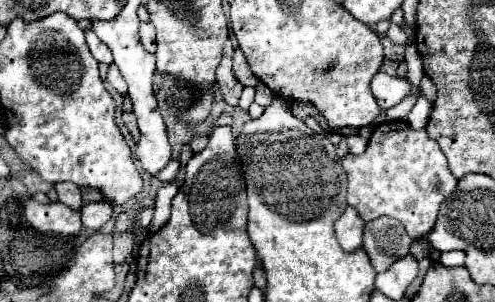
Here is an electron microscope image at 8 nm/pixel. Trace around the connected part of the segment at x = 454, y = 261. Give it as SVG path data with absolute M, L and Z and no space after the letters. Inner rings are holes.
M451 251L451 253L443 253L439 257L439 261L447 267L457 267L457 265L463 265L465 263L465 255L461 251Z

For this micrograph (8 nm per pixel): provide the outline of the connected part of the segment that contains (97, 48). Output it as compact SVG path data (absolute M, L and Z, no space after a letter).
M85 31L85 37L87 37L87 45L89 45L93 57L95 57L99 63L111 65L111 63L113 63L113 55L109 53L109 47L107 47L101 39L97 39L97 35L95 35L93 31Z

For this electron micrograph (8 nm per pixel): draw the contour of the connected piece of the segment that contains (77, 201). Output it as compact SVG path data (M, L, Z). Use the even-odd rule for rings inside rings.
M57 183L57 185L55 185L55 191L57 191L59 201L61 201L63 205L69 205L71 209L81 211L83 199L81 199L81 189L79 189L77 185L73 185L73 183Z

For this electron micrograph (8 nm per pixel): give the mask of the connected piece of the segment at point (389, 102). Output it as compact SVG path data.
M379 71L371 79L371 93L383 111L395 107L401 99L405 99L409 95L409 91L411 91L411 85L407 79L391 77L383 71Z

